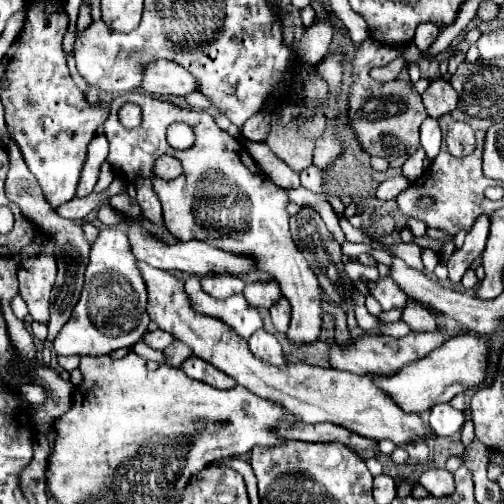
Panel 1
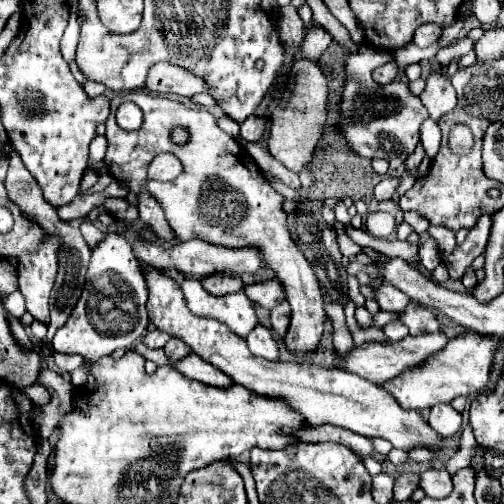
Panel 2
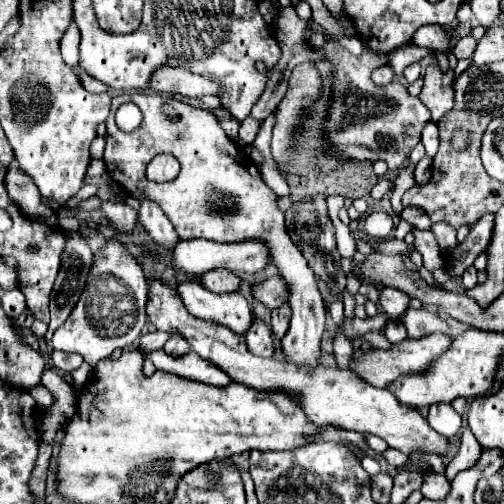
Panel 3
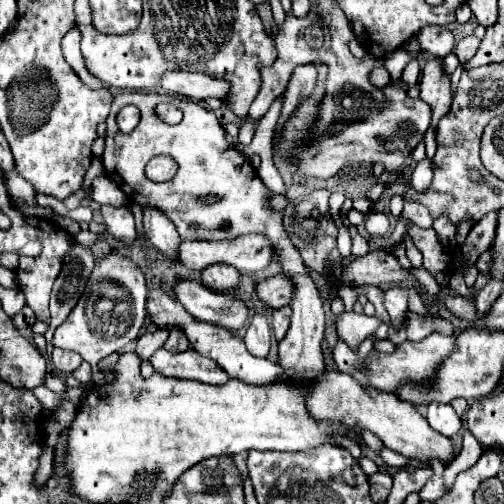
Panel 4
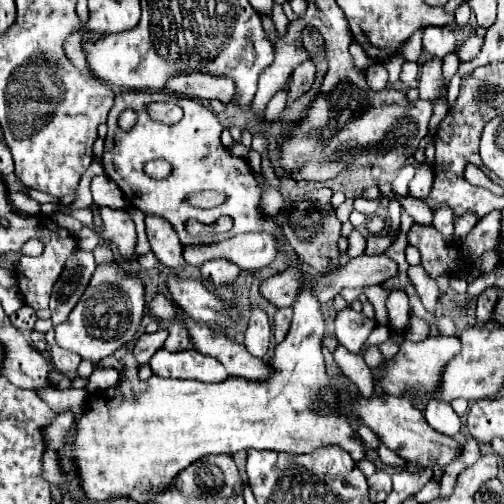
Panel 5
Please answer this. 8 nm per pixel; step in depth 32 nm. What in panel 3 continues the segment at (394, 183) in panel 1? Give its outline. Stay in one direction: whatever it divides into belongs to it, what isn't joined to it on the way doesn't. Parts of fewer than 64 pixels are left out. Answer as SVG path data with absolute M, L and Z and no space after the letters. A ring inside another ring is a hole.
M384 178L384 180L380 180L376 186L374 186L374 190L372 190L372 196L374 198L384 198L390 190L394 188L394 180L390 180L390 178Z

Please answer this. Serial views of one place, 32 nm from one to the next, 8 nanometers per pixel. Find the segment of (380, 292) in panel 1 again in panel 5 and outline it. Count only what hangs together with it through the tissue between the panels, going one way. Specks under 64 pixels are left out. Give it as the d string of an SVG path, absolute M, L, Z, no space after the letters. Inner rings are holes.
M392 290L386 298L386 310L390 316L390 328L396 332L404 332L408 328L410 320L410 306L408 306L408 296L404 290Z

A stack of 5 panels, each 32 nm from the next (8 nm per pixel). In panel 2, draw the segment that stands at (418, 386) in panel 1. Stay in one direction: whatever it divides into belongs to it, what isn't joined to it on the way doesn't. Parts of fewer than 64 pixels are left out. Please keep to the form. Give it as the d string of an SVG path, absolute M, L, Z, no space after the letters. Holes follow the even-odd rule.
M464 332L460 336L454 336L448 340L448 344L436 352L436 356L424 360L424 364L418 364L416 368L406 368L396 380L388 380L388 384L380 384L384 390L388 390L396 402L406 410L426 410L432 408L432 404L450 402L456 396L466 394L478 394L488 384L488 372L492 366L494 348L498 346L502 338L498 336L482 336L476 332Z

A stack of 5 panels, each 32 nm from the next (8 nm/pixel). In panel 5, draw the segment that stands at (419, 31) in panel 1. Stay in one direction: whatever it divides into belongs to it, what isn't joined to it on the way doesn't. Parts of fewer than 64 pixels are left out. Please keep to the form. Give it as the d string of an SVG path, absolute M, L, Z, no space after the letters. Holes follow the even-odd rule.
M426 26L424 34L422 34L422 48L424 48L424 52L428 52L436 58L444 58L446 54L454 52L454 48L456 48L452 30L446 26Z

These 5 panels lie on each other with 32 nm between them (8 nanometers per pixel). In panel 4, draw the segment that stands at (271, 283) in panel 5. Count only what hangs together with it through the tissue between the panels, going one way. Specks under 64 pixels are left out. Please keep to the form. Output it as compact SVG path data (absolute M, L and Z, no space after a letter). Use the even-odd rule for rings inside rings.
M278 274L256 284L256 294L270 308L282 308L292 300L292 282L284 274Z

